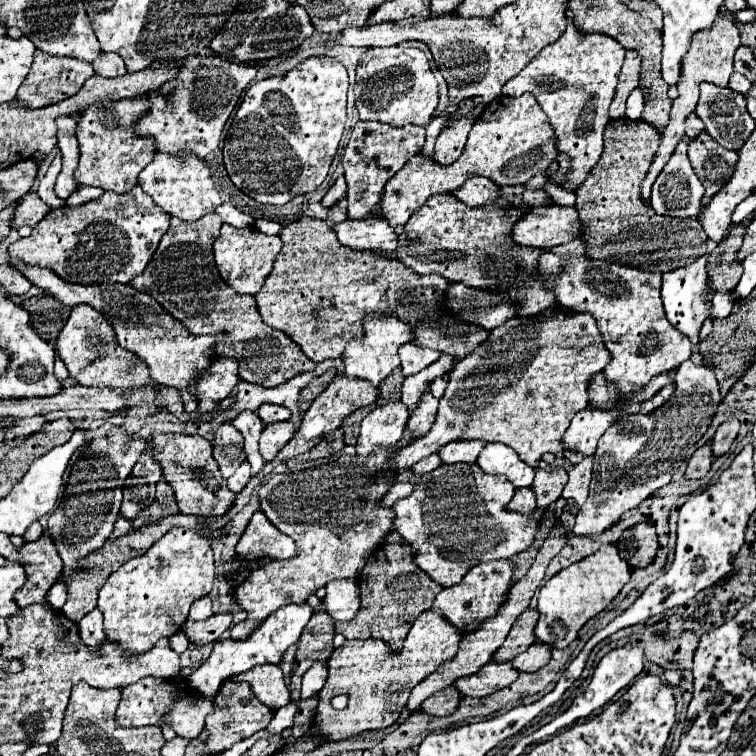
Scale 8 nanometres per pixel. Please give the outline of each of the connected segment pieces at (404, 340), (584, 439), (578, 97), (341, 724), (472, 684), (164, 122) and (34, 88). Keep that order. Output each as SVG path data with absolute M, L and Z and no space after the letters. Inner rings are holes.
M368 314L364 318L364 338L358 340L358 342L356 340L350 342L344 350L344 354L342 354L344 374L364 378L364 380L372 382L374 386L378 386L396 366L400 366L398 348L404 346L404 344L410 344L414 340L416 340L416 336L414 336L412 326L408 326L408 322L404 322L402 318Z
M618 402L610 410L600 410L600 408L580 410L572 418L572 424L566 430L566 434L562 436L562 448L576 450L584 456L594 456L600 436L606 432L608 426L612 426L618 420L620 412L622 412L622 402Z
M568 24L560 40L546 46L516 78L502 86L504 96L530 92L546 112L558 140L558 152L570 158L570 168L562 182L568 192L574 192L586 180L602 156L604 128L610 120L608 108L616 92L624 54L624 48L614 38L584 34Z
M430 608L416 618L400 654L390 654L382 640L346 640L328 660L328 680L320 690L314 722L318 722L318 730L322 730L322 740L344 740L392 726L400 718L410 690L442 662L454 658L460 638L462 634L454 630L442 612ZM341 694L348 696L348 706L344 710L334 710L330 700Z
M488 662L484 668L480 668L472 676L464 676L456 680L456 688L462 696L474 696L474 698L484 698L490 696L496 690L502 690L510 686L518 678L518 670L510 662Z
M190 56L184 58L184 62L186 66L180 70L178 78L142 96L150 102L150 112L138 120L136 132L142 136L152 136L160 152L186 152L204 160L214 148L218 148L222 128L228 122L242 90L246 90L246 86L254 80L258 68L228 62L220 56Z
M36 50L34 66L32 66L30 74L26 76L26 82L20 86L16 100L24 102L30 108L44 108L44 106L62 102L62 100L74 96L92 74L94 74L94 70L92 70L90 62L76 60L76 58L66 58L66 56L50 56L46 52Z

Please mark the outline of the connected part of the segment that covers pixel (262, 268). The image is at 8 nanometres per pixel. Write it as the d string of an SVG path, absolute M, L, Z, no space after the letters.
M222 224L220 236L214 242L214 258L220 276L228 286L232 286L238 294L258 294L266 276L272 272L272 262L282 248L282 240L278 236L266 236L256 228L234 228L230 224Z

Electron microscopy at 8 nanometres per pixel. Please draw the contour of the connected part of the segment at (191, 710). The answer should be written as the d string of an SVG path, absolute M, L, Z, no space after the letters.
M146 676L136 684L130 684L122 688L122 702L116 710L116 722L122 726L164 726L172 724L176 728L176 734L182 738L196 738L204 730L204 718L214 708L212 698L202 698L196 692L188 688L188 684L182 684L176 688L172 680L160 680L154 676Z

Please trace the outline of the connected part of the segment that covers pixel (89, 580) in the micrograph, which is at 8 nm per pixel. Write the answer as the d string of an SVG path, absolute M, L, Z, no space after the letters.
M174 514L174 516L160 518L160 520L156 520L156 522L150 522L150 524L142 526L142 528L138 528L138 530L132 530L130 534L120 536L120 538L116 538L116 540L108 540L104 546L100 546L100 548L92 550L90 554L86 554L86 556L78 562L78 566L74 568L74 572L72 572L68 578L64 578L64 576L58 578L58 580L64 580L64 582L66 582L66 590L68 590L68 602L66 602L66 606L62 608L62 614L64 614L66 618L70 618L72 622L78 622L78 618L84 618L90 610L96 608L96 600L98 600L100 586L108 580L108 576L110 576L112 572L116 572L116 570L118 570L124 562L128 562L130 558L144 554L156 540L160 540L168 530L172 530L172 528L176 528L176 526L192 528L192 530L196 530L198 534L206 534L206 532L208 532L208 530L204 530L204 528L198 526L198 518L190 518L190 516L186 516L186 514Z

